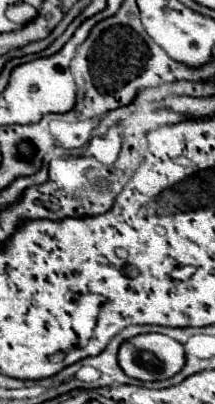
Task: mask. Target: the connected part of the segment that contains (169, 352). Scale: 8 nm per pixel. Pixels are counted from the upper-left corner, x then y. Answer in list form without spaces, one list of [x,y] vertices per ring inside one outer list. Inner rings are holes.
[[[141,334],[121,344],[117,360],[131,378],[165,380],[185,366],[185,350],[165,334]]]

